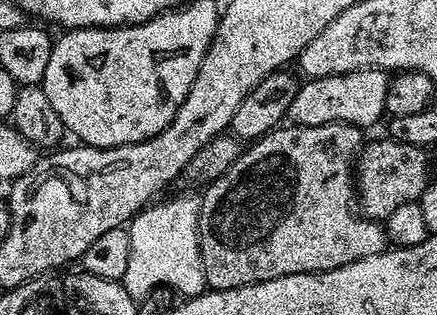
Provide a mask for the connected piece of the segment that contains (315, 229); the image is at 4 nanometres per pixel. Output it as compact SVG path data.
M345 121L324 123L323 125L287 124L285 127L273 129L271 133L266 133L263 137L258 138L247 148L250 149L247 153L246 150L239 152L236 160L230 164L230 169L221 173L218 178L205 186L206 194L201 194L202 206L198 212L198 242L200 243L200 255L202 256L206 283L211 290L239 289L256 283L264 283L268 279L280 279L284 275L332 271L336 267L356 263L356 259L364 259L368 255L382 253L388 248L385 228L379 222L363 217L356 208L356 181L352 176L352 166L364 145L362 133L363 130L359 126L351 125Z

